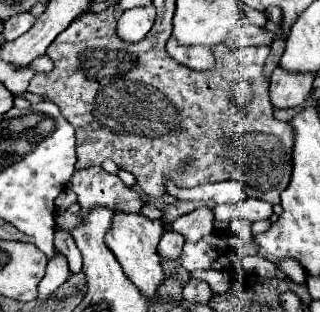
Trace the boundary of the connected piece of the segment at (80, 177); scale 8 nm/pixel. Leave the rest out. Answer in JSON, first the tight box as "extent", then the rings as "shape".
{"extent":[56,166,142,232],"shape":[[[94,166],[94,168],[86,168],[86,170],[78,170],[74,172],[74,176],[68,182],[68,188],[72,188],[78,194],[78,204],[80,204],[80,212],[72,214],[72,212],[58,212],[56,216],[56,224],[58,228],[70,232],[78,226],[82,226],[82,220],[86,220],[86,216],[96,208],[96,206],[104,206],[110,208],[112,212],[126,212],[126,214],[134,214],[140,212],[142,208],[142,198],[138,196],[136,190],[128,188],[122,184],[122,180],[116,174],[108,174],[104,168]]]}

